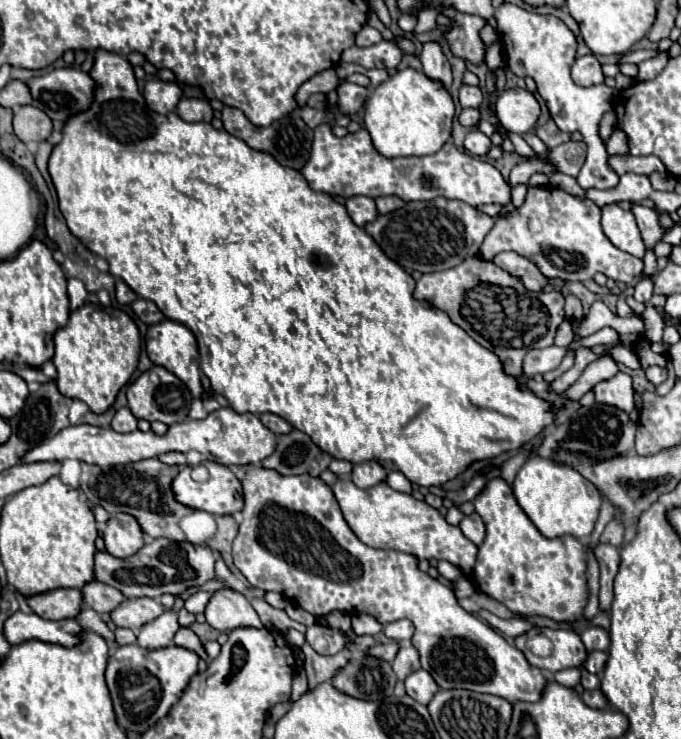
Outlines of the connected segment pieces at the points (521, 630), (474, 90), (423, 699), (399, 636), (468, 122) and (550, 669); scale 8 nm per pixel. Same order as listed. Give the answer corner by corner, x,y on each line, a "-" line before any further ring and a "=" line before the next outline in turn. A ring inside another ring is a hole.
480,610
478,616
491,627
497,629
502,635
516,638
529,631
533,624
520,618
501,619
487,610
=
463,85
459,91
459,103
461,107
481,107
483,105
483,93
479,87
=
419,669
405,679
405,689
409,697
419,701
421,705
427,705
433,699
433,695
439,691
439,685
425,669
=
401,619
401,621
393,621
393,623
385,625
383,633
393,641
403,641
403,639
411,639
413,637
413,629
415,627
411,625
411,621
=
463,109
459,115
459,123
463,127
475,127
479,123
479,119
481,119
479,109
=
547,629
547,637
555,645
555,649
549,657
537,657
525,647
525,641
529,639
529,635
515,639
515,645
523,651
523,655
527,657
527,661
533,667
539,667
547,673
557,673
561,669
581,667
583,661
587,659
587,649
585,649
579,633
575,633
573,629

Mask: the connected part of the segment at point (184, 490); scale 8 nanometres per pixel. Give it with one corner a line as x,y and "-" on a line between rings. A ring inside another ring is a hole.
203,461
192,467
192,470
189,465
185,465
173,481
173,491
175,491
175,499
179,503
189,505
189,507
199,509
199,511
213,513
213,515
233,515
233,513
243,509
241,481
235,477
235,473
231,469
227,469
225,465
213,463
213,461

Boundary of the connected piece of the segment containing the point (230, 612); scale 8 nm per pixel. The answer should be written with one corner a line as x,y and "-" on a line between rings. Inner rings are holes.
229,587
211,593
205,617
207,623
219,631
231,631
235,627
263,627
251,603

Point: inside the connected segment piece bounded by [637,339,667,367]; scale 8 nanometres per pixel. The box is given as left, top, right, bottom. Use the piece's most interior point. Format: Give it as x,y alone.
646,356

